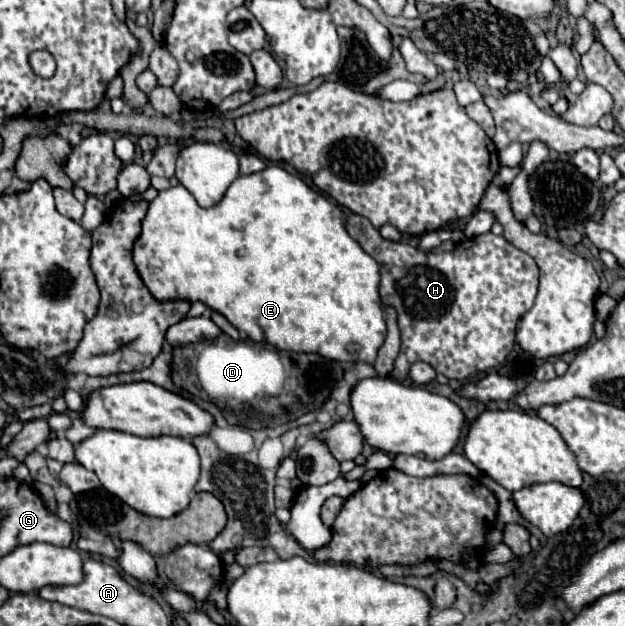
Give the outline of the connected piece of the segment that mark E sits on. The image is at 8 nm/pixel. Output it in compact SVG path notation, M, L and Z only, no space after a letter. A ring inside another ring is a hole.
M267 166L265 170L253 174L253 176L239 176L227 190L227 194L223 196L223 200L211 208L201 208L195 198L191 196L191 192L187 188L183 188L181 184L169 190L159 192L159 196L151 202L147 216L143 220L143 230L141 236L137 238L135 250L133 250L133 258L137 264L137 270L145 282L145 286L151 290L151 294L157 300L189 300L189 302L205 302L211 310L223 314L237 330L245 332L251 340L255 342L267 342L273 344L279 350L293 350L293 352L315 352L321 354L329 360L337 360L337 362L355 362L355 360L363 360L367 364L373 364L377 358L377 350L381 348L381 344L385 342L385 318L383 318L383 304L381 304L381 296L379 296L379 264L359 246L359 242L355 242L347 230L345 230L345 212L341 210L341 206L337 206L335 202L331 202L325 194L313 190L311 186L307 186L299 176L289 174L285 168L281 166ZM349 344L359 344L359 352L351 352Z

